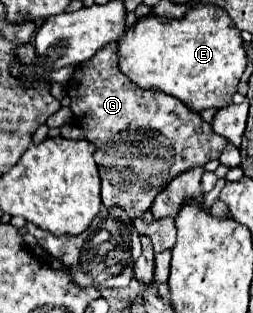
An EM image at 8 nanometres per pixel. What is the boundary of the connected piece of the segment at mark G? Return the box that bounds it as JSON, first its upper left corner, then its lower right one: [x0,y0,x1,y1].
[65,43,227,219]

